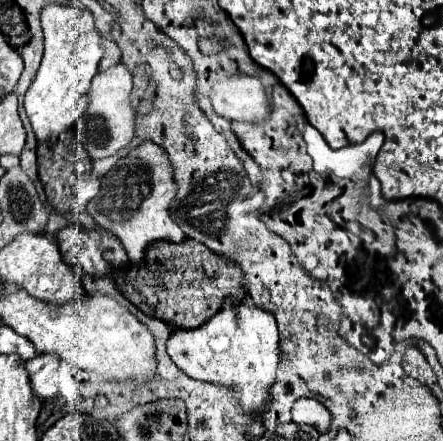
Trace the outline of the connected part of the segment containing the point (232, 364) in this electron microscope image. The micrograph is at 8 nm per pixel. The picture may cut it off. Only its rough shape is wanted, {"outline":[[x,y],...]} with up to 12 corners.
{"outline":[[224,300],[166,348],[190,378],[232,386],[264,410],[278,326],[250,300]]}

